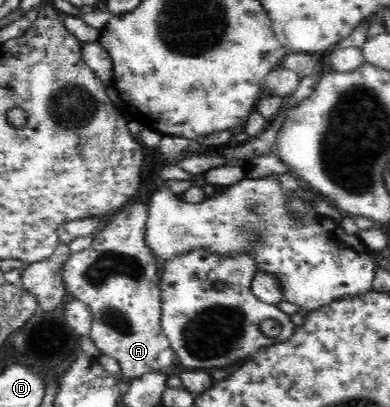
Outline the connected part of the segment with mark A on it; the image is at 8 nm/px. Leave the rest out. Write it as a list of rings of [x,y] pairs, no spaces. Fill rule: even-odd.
[[[131,201],[124,208],[121,208],[119,211],[115,212],[115,217],[111,219],[111,222],[107,223],[101,230],[98,230],[93,235],[93,243],[88,248],[78,253],[73,253],[69,259],[66,259],[66,262],[63,264],[62,269],[62,278],[64,279],[64,286],[66,293],[73,295],[74,299],[78,299],[81,303],[84,303],[89,310],[91,310],[91,316],[93,316],[93,325],[90,329],[90,338],[99,349],[101,354],[108,355],[113,359],[116,359],[121,366],[121,375],[127,377],[127,379],[136,380],[139,379],[142,375],[152,371],[164,370],[171,365],[173,357],[175,357],[175,350],[171,347],[168,337],[163,333],[161,326],[162,319],[162,299],[161,299],[161,286],[160,286],[160,272],[161,265],[157,262],[157,258],[152,253],[152,250],[148,247],[147,244],[147,231],[146,223],[149,218],[148,204],[142,203],[141,201],[135,202]]]

